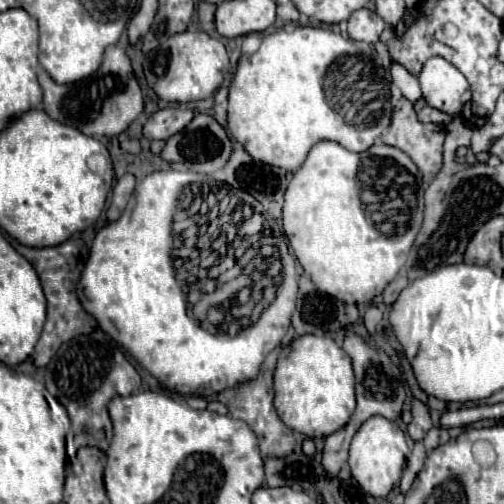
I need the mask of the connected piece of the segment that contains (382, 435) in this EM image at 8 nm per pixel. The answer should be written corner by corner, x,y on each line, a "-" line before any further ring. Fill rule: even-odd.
385,417
367,419
361,429
355,433
349,449
349,467
353,479
361,485
361,489
371,497
387,497
393,485
401,479
401,471
407,455
407,439
401,427

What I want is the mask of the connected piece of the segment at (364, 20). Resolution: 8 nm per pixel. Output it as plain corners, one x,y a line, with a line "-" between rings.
369,9
355,11
347,21
347,33
353,41
365,41
365,43
377,43
381,31
385,29
383,19

